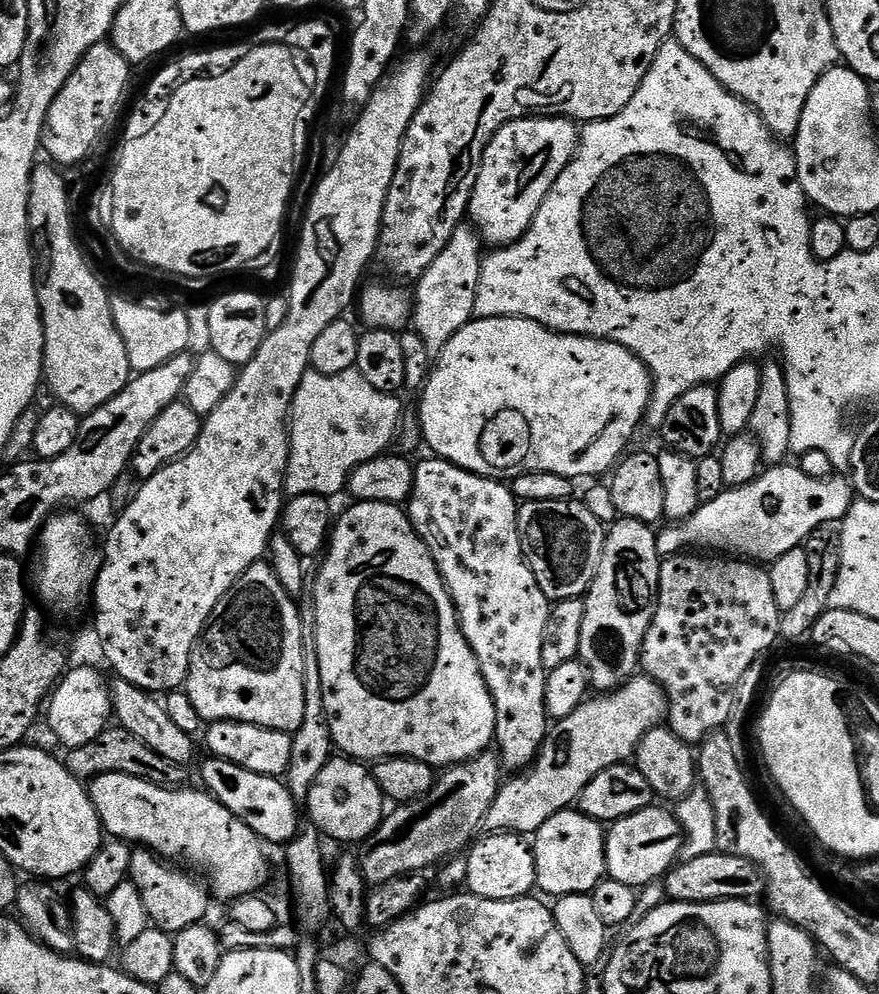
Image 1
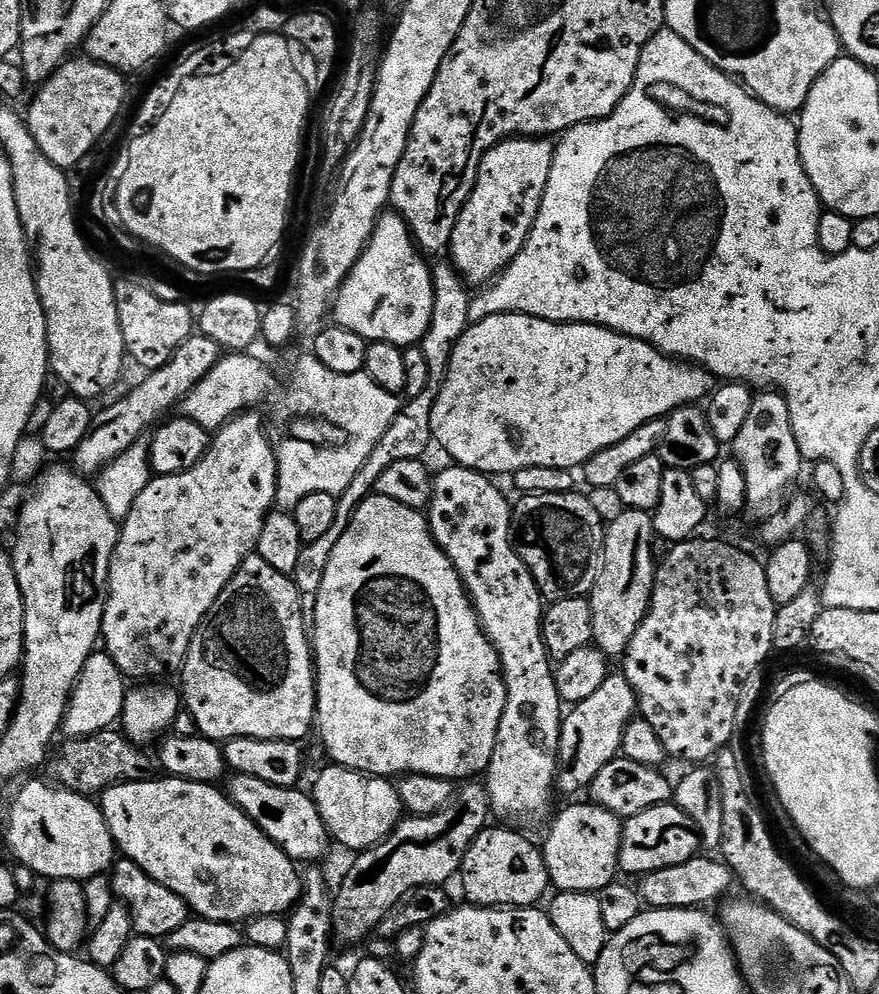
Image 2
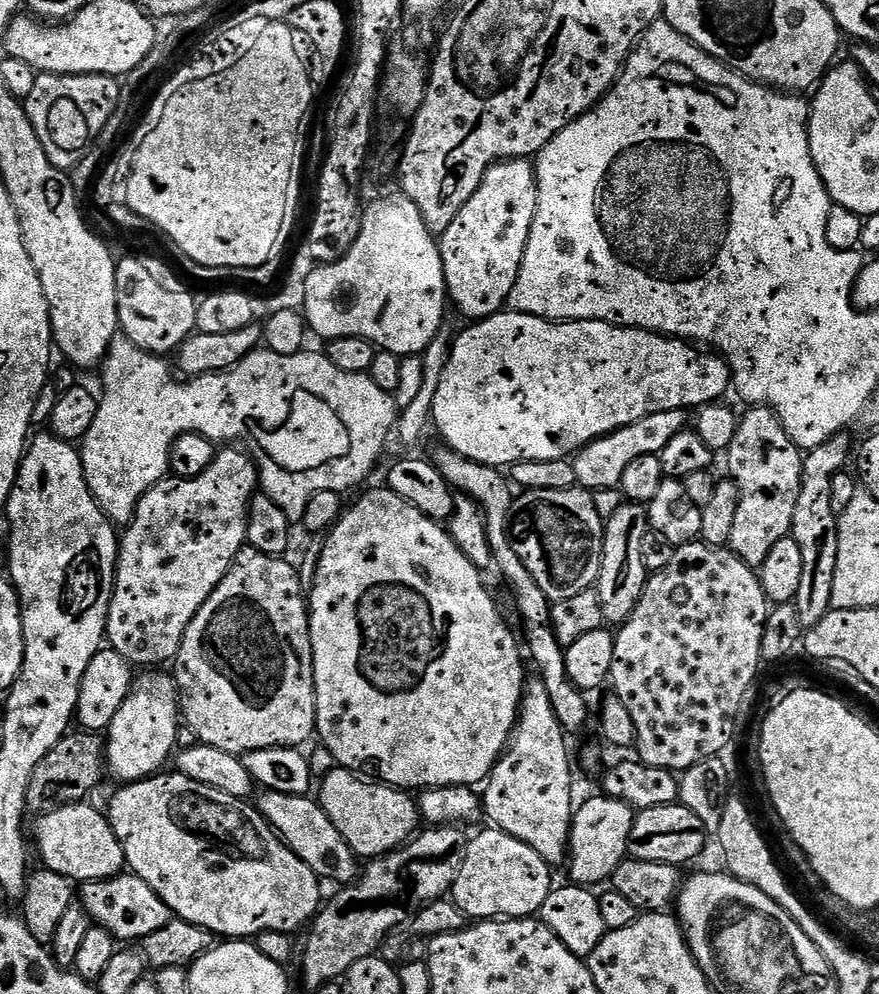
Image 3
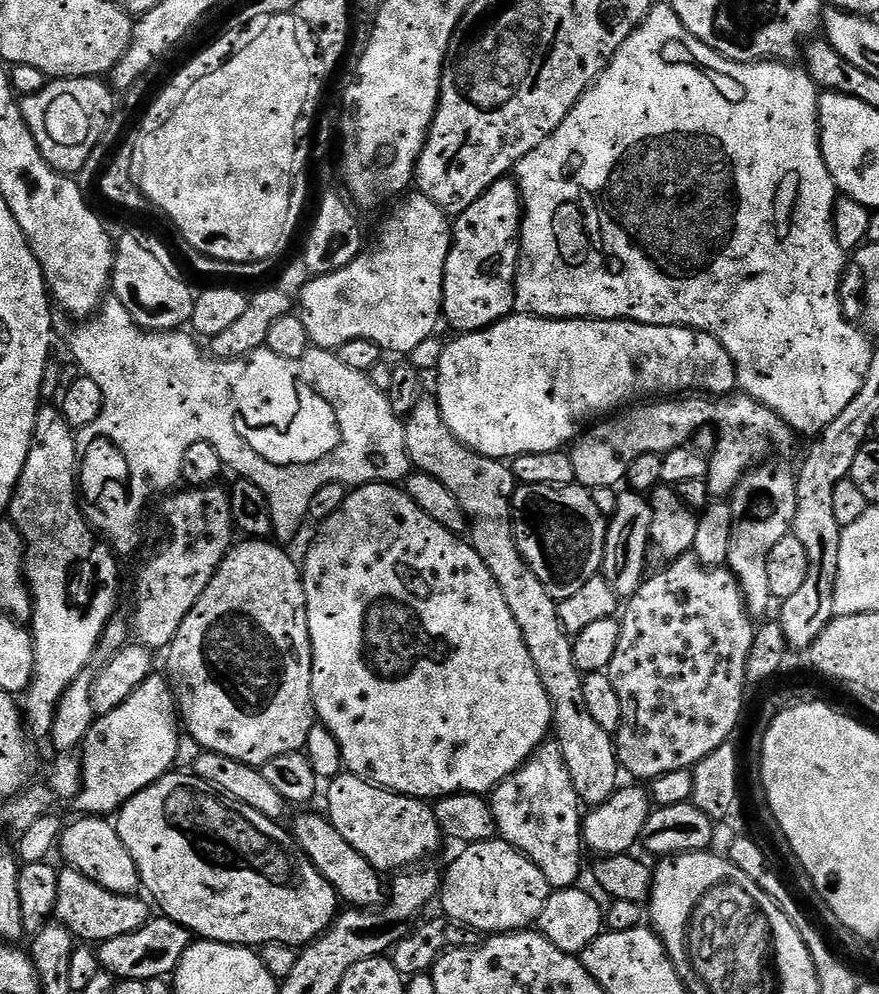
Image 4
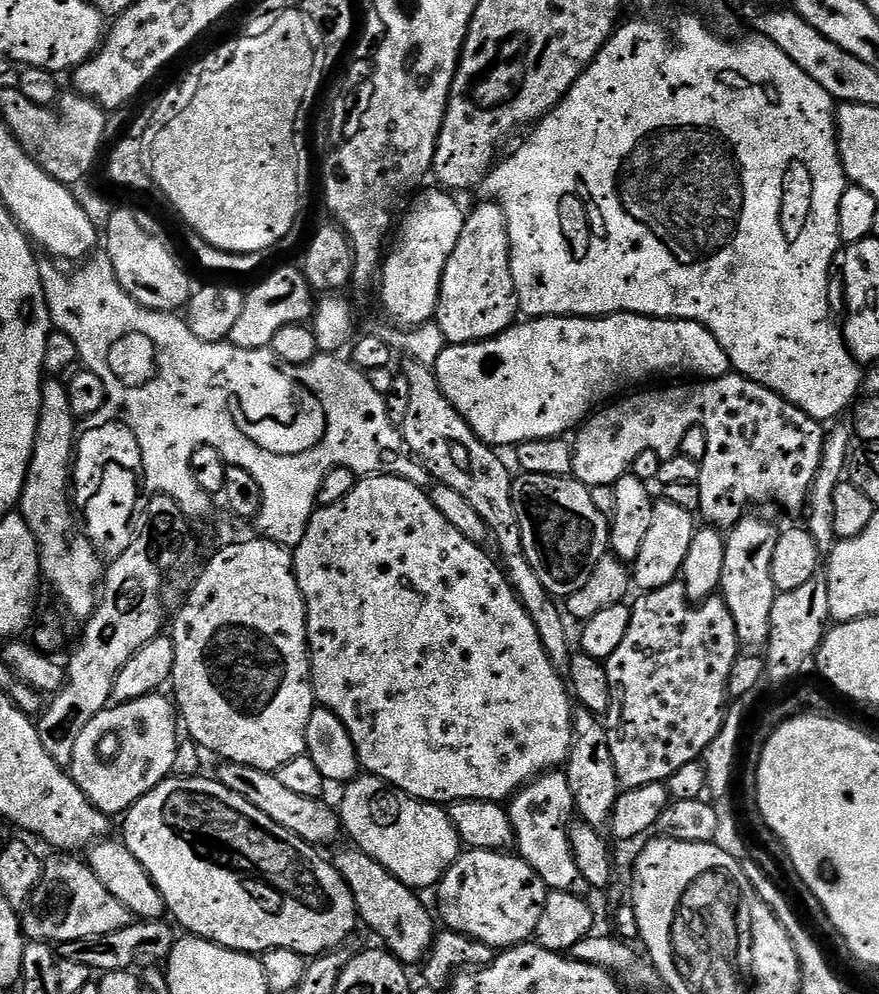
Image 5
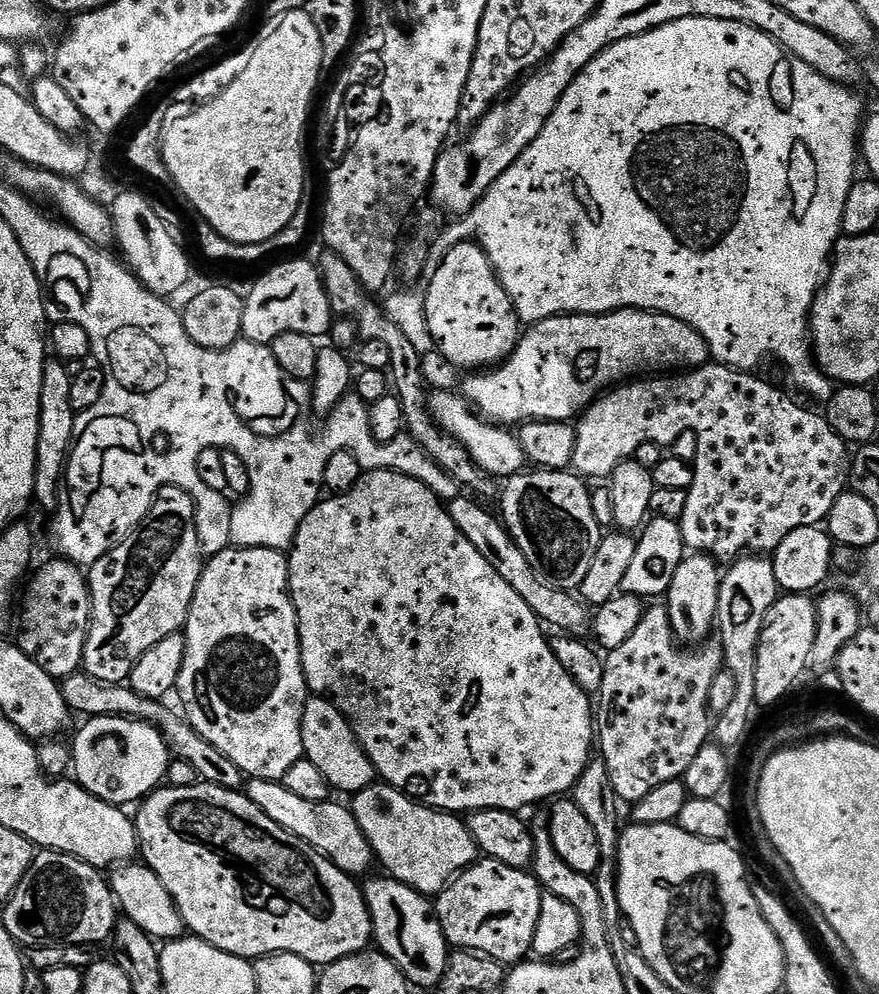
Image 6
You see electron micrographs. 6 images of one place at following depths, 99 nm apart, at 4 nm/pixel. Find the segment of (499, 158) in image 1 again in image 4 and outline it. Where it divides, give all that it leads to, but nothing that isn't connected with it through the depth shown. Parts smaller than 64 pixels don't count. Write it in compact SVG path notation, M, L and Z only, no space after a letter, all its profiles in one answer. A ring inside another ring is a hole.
M512 178L494 182L484 191L482 198L478 198L478 202L455 217L451 225L452 245L445 264L442 316L446 324L448 320L450 327L457 328L457 333L477 332L513 315L516 307L516 269L520 262L521 219L520 186Z

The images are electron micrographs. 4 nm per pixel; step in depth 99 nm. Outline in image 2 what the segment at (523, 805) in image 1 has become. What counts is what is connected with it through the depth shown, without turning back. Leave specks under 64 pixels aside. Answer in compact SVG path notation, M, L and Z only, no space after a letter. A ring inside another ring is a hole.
M609 674L586 702L575 705L563 717L560 726L560 763L556 786L561 793L587 789L592 779L611 760L621 755L620 747L626 726L637 715L636 691L623 674Z

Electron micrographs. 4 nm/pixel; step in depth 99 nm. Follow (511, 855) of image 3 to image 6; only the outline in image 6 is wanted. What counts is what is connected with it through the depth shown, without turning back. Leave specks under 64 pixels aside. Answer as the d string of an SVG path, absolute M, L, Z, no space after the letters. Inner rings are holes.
M480 858L439 893L434 911L453 949L489 956L512 966L532 952L541 895L540 884L531 871Z

